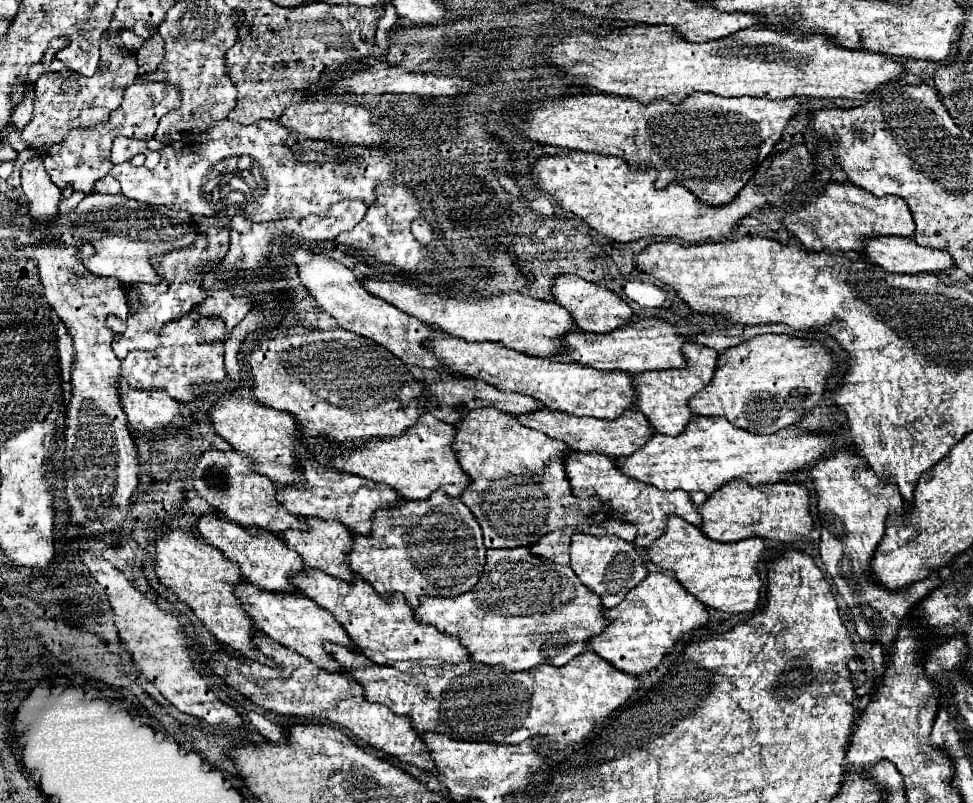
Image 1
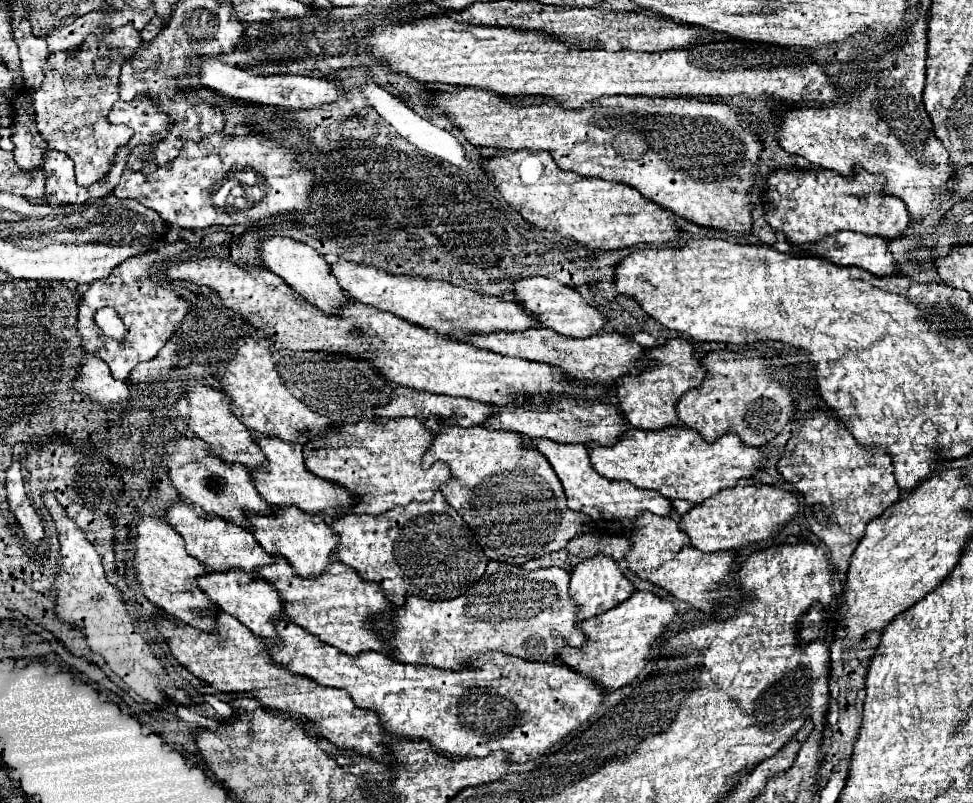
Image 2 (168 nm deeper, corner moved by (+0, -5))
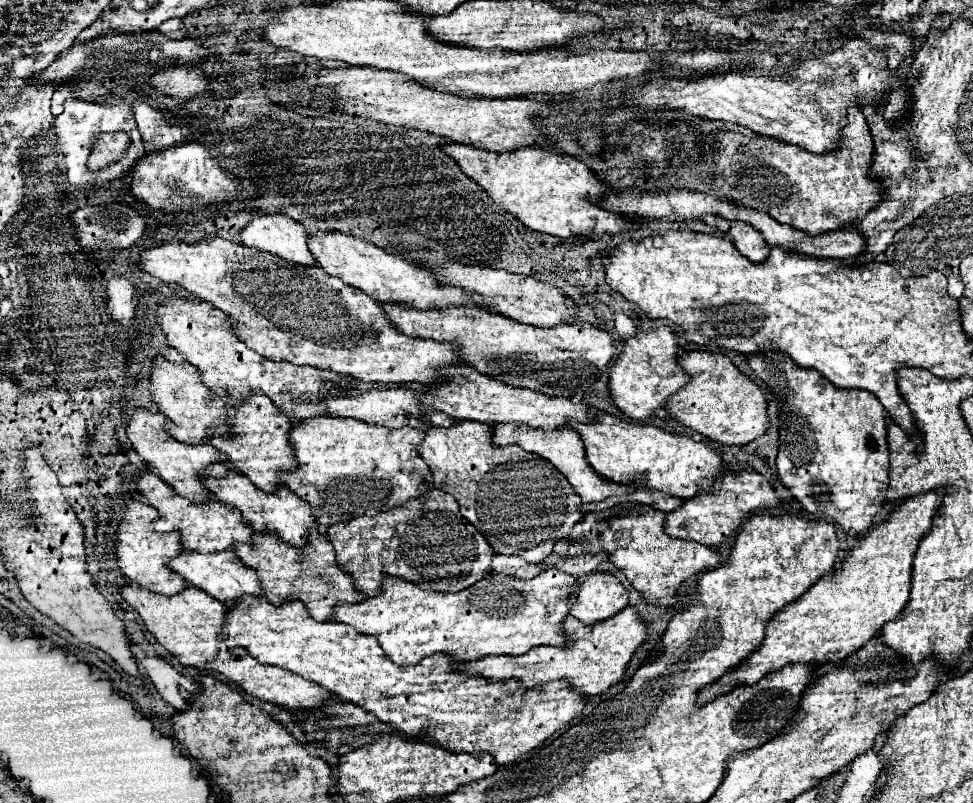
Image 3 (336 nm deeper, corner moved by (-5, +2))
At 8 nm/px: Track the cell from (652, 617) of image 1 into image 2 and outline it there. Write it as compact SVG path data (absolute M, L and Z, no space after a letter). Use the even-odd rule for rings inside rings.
M633 592L623 604L607 610L601 616L579 622L579 628L585 632L587 642L579 648L563 648L557 658L569 668L593 678L607 690L617 690L625 684L631 684L643 668L647 668L653 658L651 650L657 640L663 636L667 624L677 616L673 602L653 594L653 592Z

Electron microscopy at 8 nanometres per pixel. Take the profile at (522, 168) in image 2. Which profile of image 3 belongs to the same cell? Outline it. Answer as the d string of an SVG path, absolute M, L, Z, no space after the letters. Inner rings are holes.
M448 143L442 151L452 157L464 175L476 181L492 201L504 211L512 213L524 227L548 235L572 237L572 235L626 235L638 231L636 221L622 215L608 215L602 207L596 207L592 199L606 195L606 185L576 157L562 155L558 151L542 151L536 147L520 147L506 153L482 151L476 147Z

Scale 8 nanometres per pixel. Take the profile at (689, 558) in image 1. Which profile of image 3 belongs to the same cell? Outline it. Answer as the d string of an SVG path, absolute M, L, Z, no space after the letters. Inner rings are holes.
M620 503L608 511L592 513L582 517L572 531L554 545L556 555L586 555L586 553L606 553L614 569L622 571L632 587L646 599L646 603L656 607L666 607L676 603L678 587L706 569L716 569L720 557L706 545L682 539L670 539L664 533L664 513L644 507L640 503Z

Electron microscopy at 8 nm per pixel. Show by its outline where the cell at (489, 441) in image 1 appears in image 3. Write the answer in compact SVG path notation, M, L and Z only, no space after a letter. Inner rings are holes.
M456 421L452 427L430 429L424 441L418 445L418 455L430 467L434 485L458 501L462 517L482 531L496 553L520 555L528 563L540 563L544 557L550 555L554 543L566 537L568 531L582 519L582 499L574 493L568 479L556 467L552 467L552 463L540 459L538 455L526 453L522 447L516 445L496 447L492 445L490 437L490 425L476 421Z

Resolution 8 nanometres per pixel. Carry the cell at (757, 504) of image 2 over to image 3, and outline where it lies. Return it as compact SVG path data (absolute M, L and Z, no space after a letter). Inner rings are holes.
M728 471L714 479L712 491L698 491L692 499L684 501L676 511L666 515L664 531L672 539L696 541L702 545L718 545L726 537L734 535L742 525L742 519L758 509L776 507L778 499L770 483L756 471Z

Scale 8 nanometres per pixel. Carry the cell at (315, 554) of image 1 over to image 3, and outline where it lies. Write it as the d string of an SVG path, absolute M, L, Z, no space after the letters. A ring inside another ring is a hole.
M214 463L206 469L200 471L198 475L206 489L220 499L222 503L228 503L232 507L236 507L242 513L244 523L248 523L256 533L278 533L280 539L284 539L288 545L294 547L304 547L308 543L306 537L306 529L314 525L312 519L312 509L308 509L308 503L304 503L296 493L292 493L288 487L276 487L274 493L264 493L258 487L252 485L252 481L248 481L244 475L240 475L236 469L224 467L224 463Z

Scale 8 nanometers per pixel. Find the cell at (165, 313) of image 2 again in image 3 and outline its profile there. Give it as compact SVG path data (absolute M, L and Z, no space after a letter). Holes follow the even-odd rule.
M114 277L108 283L108 307L118 329L134 325L134 307L138 303L136 287L126 277Z

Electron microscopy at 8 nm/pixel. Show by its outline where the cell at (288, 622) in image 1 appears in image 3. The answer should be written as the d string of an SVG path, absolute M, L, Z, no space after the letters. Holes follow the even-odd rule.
M232 549L230 551L220 551L220 553L208 553L208 555L196 553L196 551L182 551L176 559L168 559L166 565L176 575L180 575L184 581L200 587L202 591L206 591L208 595L212 595L214 599L218 599L226 607L236 605L236 601L244 593L260 595L260 583L258 583L256 571L244 567L244 563L240 563L240 559L236 557L236 553Z

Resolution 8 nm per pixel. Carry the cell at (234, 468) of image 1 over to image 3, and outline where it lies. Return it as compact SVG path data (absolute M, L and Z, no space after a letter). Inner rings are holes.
M136 409L126 425L126 435L130 439L132 449L148 463L148 467L152 471L156 471L156 475L160 475L160 479L164 479L164 483L168 483L178 495L184 495L188 499L196 499L196 503L204 503L204 499L210 499L210 491L204 487L204 483L196 477L198 469L204 469L212 463L224 463L228 467L232 467L232 463L228 463L224 459L224 455L220 455L220 451L216 451L210 443L204 445L184 445L180 441L176 441L172 435L168 435L168 431L164 431L164 415L160 413L152 413L148 409Z

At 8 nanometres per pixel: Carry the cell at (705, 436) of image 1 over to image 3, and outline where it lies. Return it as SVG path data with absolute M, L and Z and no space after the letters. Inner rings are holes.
M598 413L596 419L588 423L570 419L568 425L582 437L588 465L600 477L618 485L646 485L648 489L656 489L686 501L692 499L700 489L710 489L714 477L726 471L722 457L706 443L666 433L660 427L632 423L608 413Z

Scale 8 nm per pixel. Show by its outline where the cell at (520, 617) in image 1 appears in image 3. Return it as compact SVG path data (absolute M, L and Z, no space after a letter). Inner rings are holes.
M554 567L542 571L532 581L518 581L506 575L488 575L462 593L436 593L396 577L386 577L382 587L384 589L380 595L364 599L362 603L336 603L332 617L336 623L352 625L362 635L376 637L384 653L396 665L412 665L434 653L446 653L452 661L466 663L488 655L524 655L538 645L564 645L560 623L568 615L578 595L576 579L556 571Z

